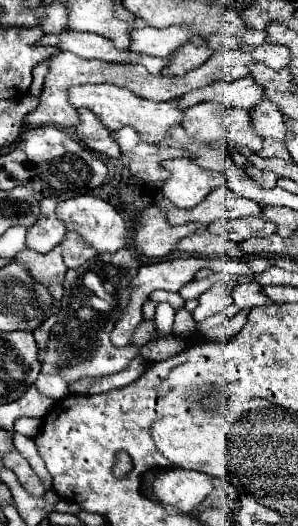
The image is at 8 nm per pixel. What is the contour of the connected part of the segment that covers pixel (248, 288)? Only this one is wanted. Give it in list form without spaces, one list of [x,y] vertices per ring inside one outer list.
[[[240,283],[234,287],[234,303],[240,309],[250,309],[258,305],[266,305],[266,297],[258,283]]]

